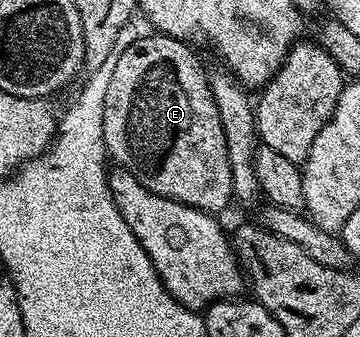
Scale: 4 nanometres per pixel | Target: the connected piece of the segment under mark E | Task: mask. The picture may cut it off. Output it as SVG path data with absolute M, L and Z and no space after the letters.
M153 34L140 36L138 42L123 52L106 89L106 106L102 114L104 146L107 155L111 159L113 156L119 167L130 170L146 190L203 212L220 214L234 200L230 158L226 154L222 118L218 118L209 73L204 73L203 66L188 48L191 47L183 40Z

